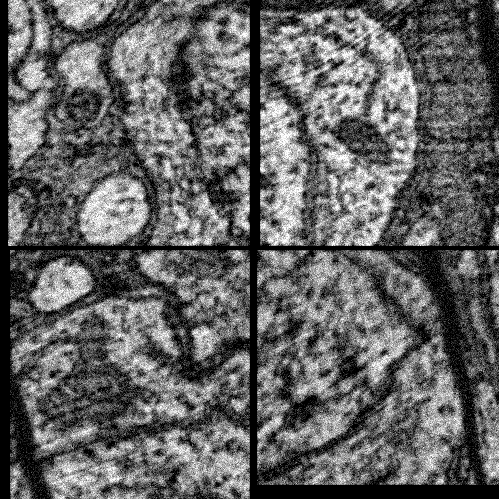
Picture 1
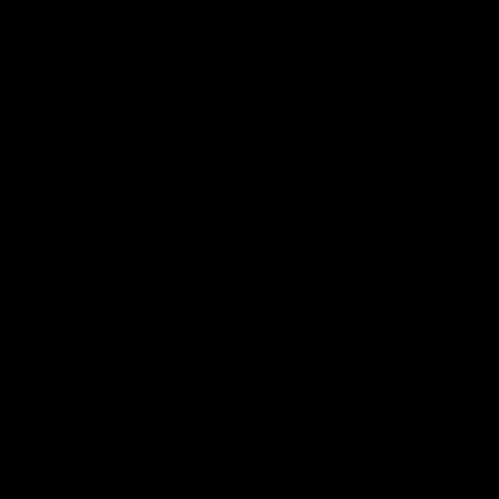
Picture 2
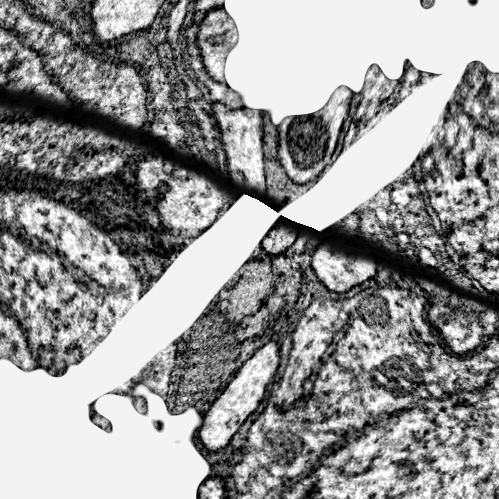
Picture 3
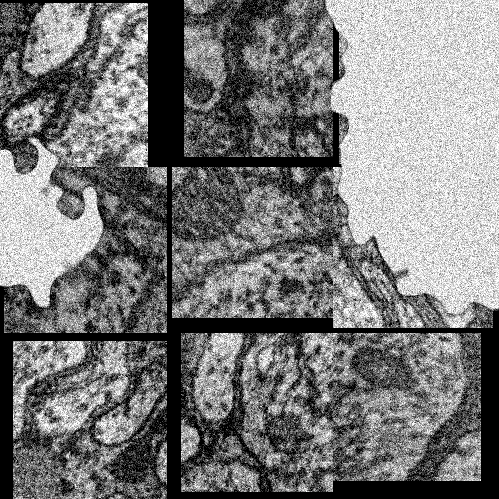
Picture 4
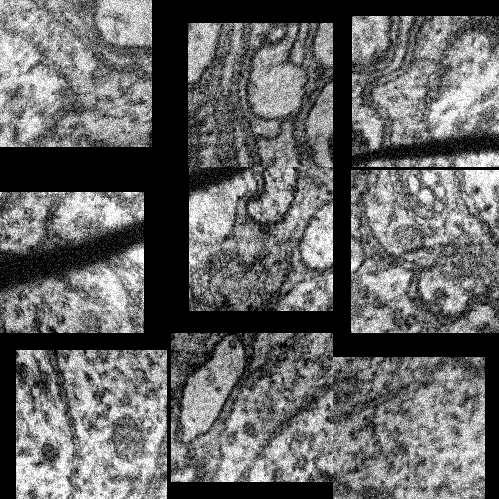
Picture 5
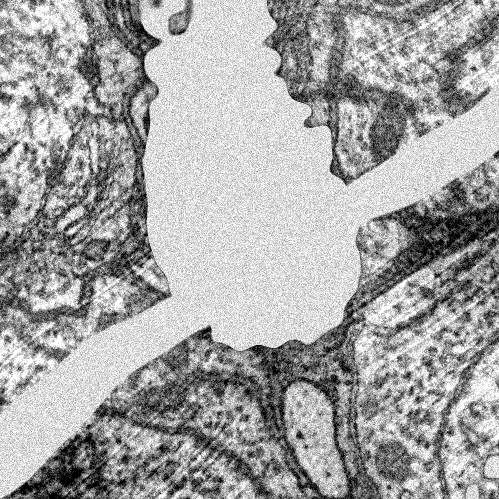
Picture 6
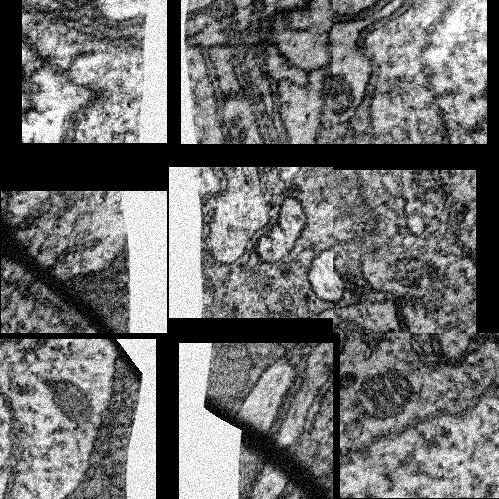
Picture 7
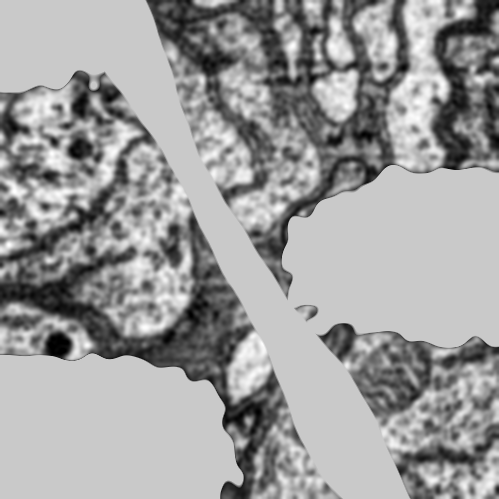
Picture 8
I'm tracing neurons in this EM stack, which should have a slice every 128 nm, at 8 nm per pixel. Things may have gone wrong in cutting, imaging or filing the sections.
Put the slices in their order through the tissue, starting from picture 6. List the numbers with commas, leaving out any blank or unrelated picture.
6, 5, 3, 7, 1, 4, 8

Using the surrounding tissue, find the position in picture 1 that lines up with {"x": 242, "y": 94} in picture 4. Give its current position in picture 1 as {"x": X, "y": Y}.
{"x": 133, "y": 96}

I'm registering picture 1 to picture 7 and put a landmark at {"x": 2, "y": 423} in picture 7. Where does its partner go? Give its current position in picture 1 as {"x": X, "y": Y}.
{"x": 307, "y": 170}

